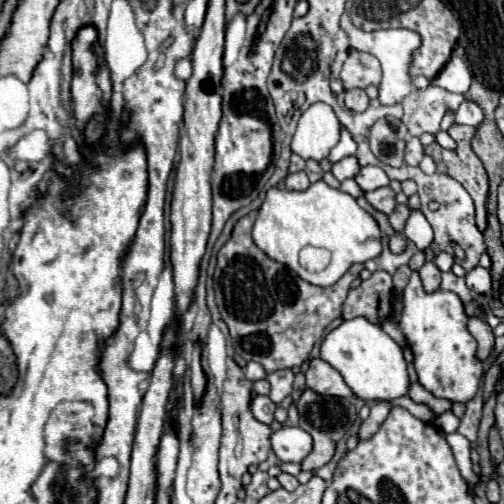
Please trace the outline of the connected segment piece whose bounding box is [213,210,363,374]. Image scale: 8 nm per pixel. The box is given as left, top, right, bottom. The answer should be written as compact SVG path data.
M253 210L237 220L231 238L221 246L213 274L213 288L219 314L229 326L235 352L245 360L259 362L265 372L271 374L281 368L301 366L309 358L315 342L323 338L325 328L335 318L341 318L341 306L351 282L363 270L363 264L353 264L333 286L313 286L255 246L251 238L255 216L257 212Z

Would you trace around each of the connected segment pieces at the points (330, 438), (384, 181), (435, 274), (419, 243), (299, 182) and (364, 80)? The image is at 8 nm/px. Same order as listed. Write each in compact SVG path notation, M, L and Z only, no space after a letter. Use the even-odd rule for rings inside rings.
M309 388L301 394L301 398L297 402L297 410L299 410L299 428L303 428L305 432L309 432L313 436L313 450L301 462L301 468L313 472L313 470L325 466L333 458L335 444L337 444L337 440L341 440L347 434L347 430L357 420L357 410L349 400L333 398L333 396L321 396Z
M363 166L361 172L355 176L355 182L361 186L363 192L371 192L371 190L389 186L389 178L385 170L379 166Z
M425 262L421 268L419 268L419 276L421 276L421 282L423 282L423 288L427 292L435 292L441 284L441 270L433 264L433 262Z
M411 210L409 220L405 224L405 230L403 230L403 236L407 240L411 240L419 250L429 248L429 244L433 242L433 230L421 210Z
M295 172L295 174L287 174L285 184L287 184L289 190L299 190L301 192L301 190L309 188L309 178L307 178L305 172Z
M349 50L349 58L343 64L341 80L345 90L349 88L367 88L367 86L379 86L381 82L381 66L379 60L373 54Z

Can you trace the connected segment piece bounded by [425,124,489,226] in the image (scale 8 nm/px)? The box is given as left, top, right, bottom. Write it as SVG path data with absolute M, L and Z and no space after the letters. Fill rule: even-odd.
M455 124L455 130L467 130L467 134L455 136L455 142L457 142L455 150L445 150L437 142L433 142L431 146L425 146L425 154L435 160L439 174L447 174L463 184L463 188L471 194L471 198L475 202L477 224L483 226L487 222L489 182L487 182L487 174L485 174L481 160L471 150L471 140L475 136L475 128Z

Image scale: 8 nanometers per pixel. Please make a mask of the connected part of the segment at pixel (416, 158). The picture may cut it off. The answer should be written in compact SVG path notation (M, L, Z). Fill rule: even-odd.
M409 138L405 146L405 162L409 166L419 166L421 158L423 158L423 144L419 142L419 138Z

